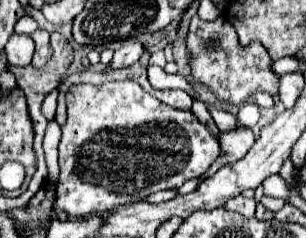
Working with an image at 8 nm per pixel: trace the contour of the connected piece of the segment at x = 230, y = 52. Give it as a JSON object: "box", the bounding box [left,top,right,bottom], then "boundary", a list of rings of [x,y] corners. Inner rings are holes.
{"box":[186,16,280,106],"boundary":[[[194,16],[186,38],[186,50],[190,56],[190,78],[210,90],[222,102],[242,106],[244,102],[254,98],[256,92],[268,92],[270,96],[278,94],[280,76],[272,70],[272,58],[266,48],[254,42],[240,46],[234,26],[222,16],[212,22],[202,22],[198,20],[198,16]]]}

